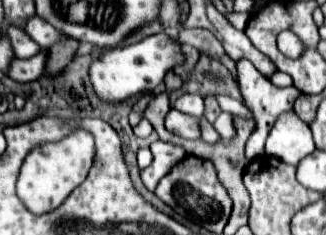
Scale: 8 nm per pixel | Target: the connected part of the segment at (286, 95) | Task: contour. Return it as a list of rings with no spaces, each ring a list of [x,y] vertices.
[[[241,58],[241,60],[237,62],[237,80],[239,80],[239,86],[241,86],[241,92],[243,92],[243,98],[245,98],[247,106],[253,110],[253,118],[255,118],[255,124],[257,124],[255,132],[251,134],[251,140],[249,140],[247,146],[245,146],[245,156],[247,156],[249,160],[255,160],[255,158],[259,158],[259,156],[265,154],[265,152],[263,152],[263,144],[265,144],[265,138],[267,138],[269,130],[273,128],[273,122],[277,120],[277,116],[279,116],[281,112],[285,112],[285,110],[291,110],[291,108],[293,108],[293,102],[299,98],[301,92],[299,92],[295,86],[287,86],[287,88],[277,88],[277,86],[273,86],[273,84],[271,84],[249,60],[245,60],[245,58]]]

